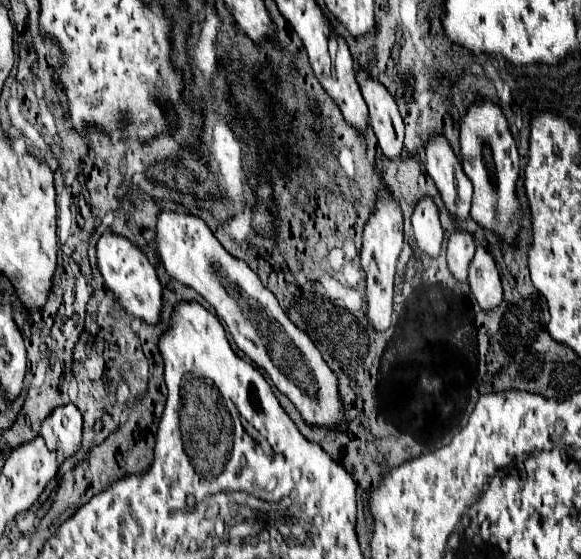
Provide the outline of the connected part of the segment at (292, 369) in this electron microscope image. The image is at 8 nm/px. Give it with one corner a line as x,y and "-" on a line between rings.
171,210
159,212
155,244
167,274
191,286
215,308
219,318
227,324
237,348
269,374
279,392
283,392
297,406
307,424
345,426
343,408
337,398
337,378
321,358
311,338
287,318
277,298
263,286
249,264
237,260
223,248
205,220

